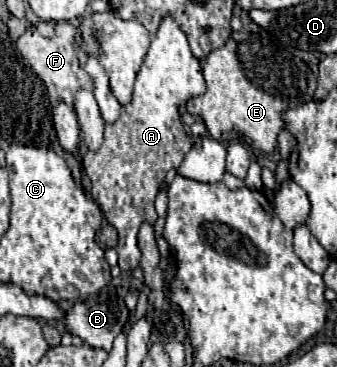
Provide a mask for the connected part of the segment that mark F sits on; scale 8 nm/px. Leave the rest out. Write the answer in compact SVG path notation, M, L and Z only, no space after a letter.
M59 21L55 25L55 35L51 39L47 39L43 35L27 29L25 35L21 35L19 41L17 41L17 49L21 51L23 59L31 65L31 69L47 85L47 91L49 91L51 101L61 101L61 103L73 105L75 93L79 89L93 91L93 79L87 75L87 71L79 65L79 59L77 59L77 51L75 51L77 33L79 33L79 29L75 25L71 25L69 21Z

